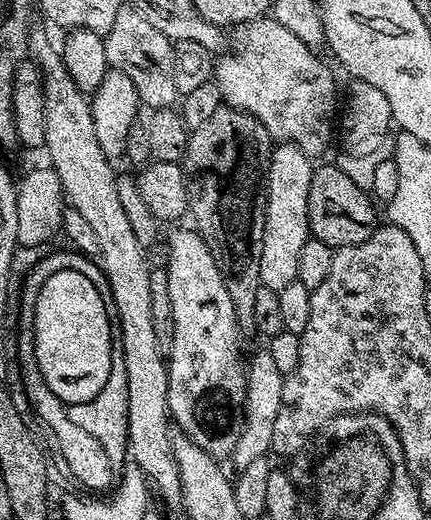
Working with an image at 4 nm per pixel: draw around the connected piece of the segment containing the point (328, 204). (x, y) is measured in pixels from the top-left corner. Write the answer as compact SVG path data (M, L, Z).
M319 163L312 174L312 186L308 186L308 222L310 235L315 240L324 242L329 248L356 246L374 233L375 201L371 193L356 186L339 168L337 163Z

